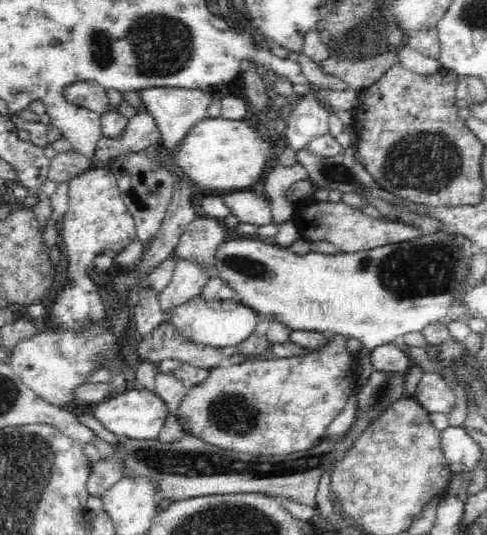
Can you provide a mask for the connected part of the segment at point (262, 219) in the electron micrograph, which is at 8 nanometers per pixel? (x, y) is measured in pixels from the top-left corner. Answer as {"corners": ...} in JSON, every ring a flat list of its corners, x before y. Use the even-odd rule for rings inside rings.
{"corners":[[243,189,227,192,222,202,229,208,230,214,243,223,259,226,273,224,269,200,257,191]]}

